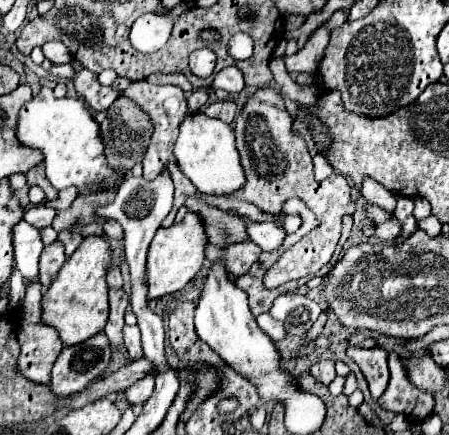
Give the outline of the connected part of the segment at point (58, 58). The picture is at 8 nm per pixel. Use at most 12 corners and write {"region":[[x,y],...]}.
{"region":[[61,41],[42,46],[53,64],[68,64],[73,56]]}

